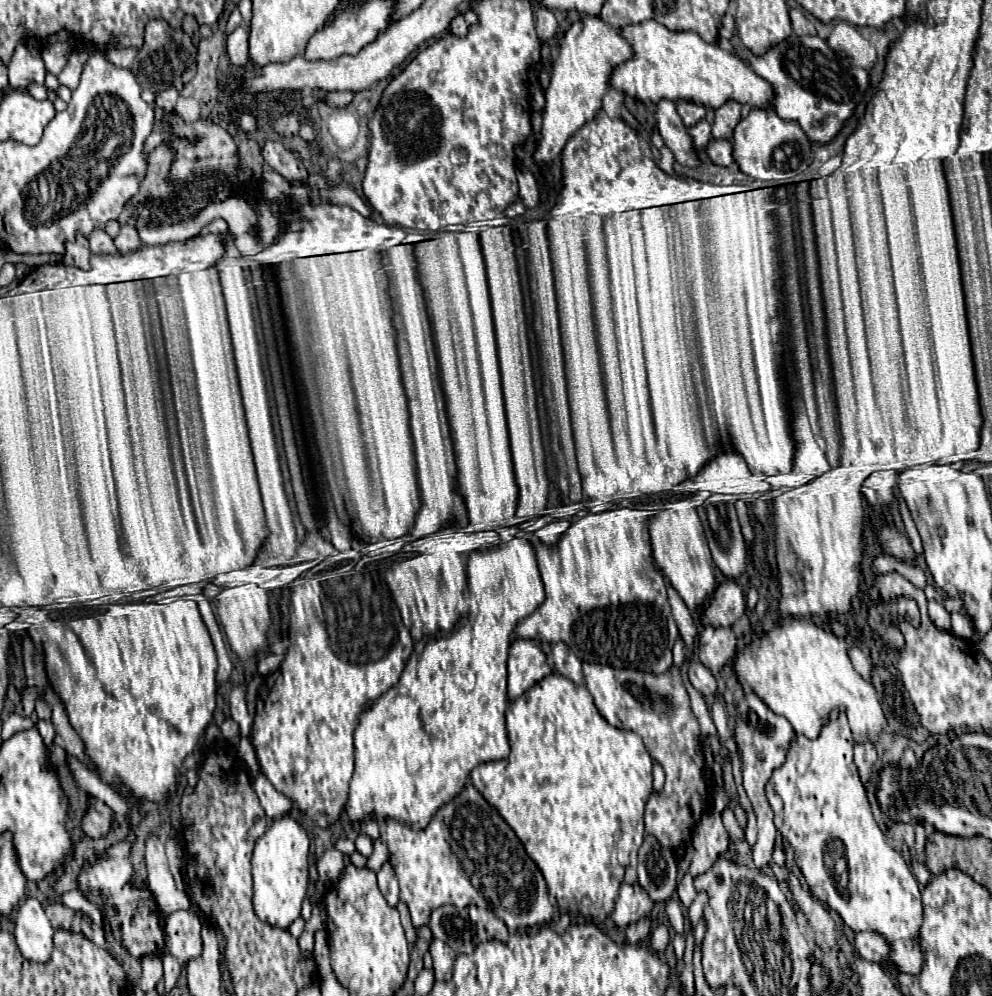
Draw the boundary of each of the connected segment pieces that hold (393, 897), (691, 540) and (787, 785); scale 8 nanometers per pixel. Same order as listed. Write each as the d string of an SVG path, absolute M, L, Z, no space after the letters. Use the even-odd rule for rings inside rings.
M388 861L378 871L378 887L380 887L384 899L388 901L388 905L396 907L396 903L400 901L398 899L398 881L396 881L396 873Z
M696 509L660 511L654 517L650 517L650 527L654 529L654 531L648 531L654 561L662 569L666 581L670 581L670 585L680 593L688 609L696 611L714 593L714 587L716 587L710 549L708 549Z
M840 713L836 721L826 723L824 729L820 729L820 737L816 739L806 739L798 735L798 739L792 743L792 749L788 749L786 753L784 765L772 771L772 777L766 783L766 799L774 811L774 825L792 847L796 855L796 865L800 867L810 893L818 901L834 909L842 917L844 925L848 925L854 933L884 933L884 937L892 945L890 959L900 967L900 971L918 975L922 969L922 951L916 941L918 929L922 925L922 901L918 881L910 873L904 857L888 845L884 833L872 819L866 789L852 759L852 743L852 731L844 713ZM836 839L840 839L840 851L838 847L832 847L832 841Z

